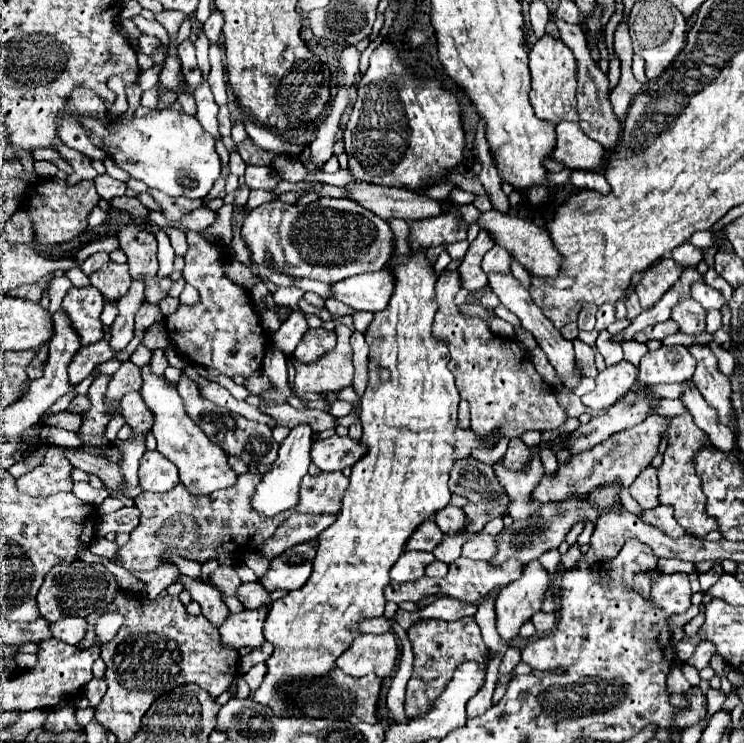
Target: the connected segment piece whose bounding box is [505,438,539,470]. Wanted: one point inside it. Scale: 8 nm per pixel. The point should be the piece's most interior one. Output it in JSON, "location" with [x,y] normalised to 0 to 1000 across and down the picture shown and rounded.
{"location":[695,611]}

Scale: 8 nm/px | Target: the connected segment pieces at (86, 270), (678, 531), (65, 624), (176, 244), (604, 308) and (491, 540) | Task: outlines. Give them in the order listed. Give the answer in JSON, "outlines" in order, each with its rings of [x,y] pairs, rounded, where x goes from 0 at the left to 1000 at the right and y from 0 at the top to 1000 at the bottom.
{"outlines":[[[[130,339],[130,342],[120,345],[120,347],[112,353],[109,363],[112,363],[112,369],[122,371],[130,361],[136,361],[136,358],[138,358],[138,355],[144,355],[144,353],[147,353],[147,342],[144,342],[144,339]]],[[[886,681],[883,686],[872,686],[872,689],[864,689],[864,703],[875,705],[875,708],[883,708],[888,716],[894,716],[897,721],[902,724],[915,724],[921,721],[921,713],[910,705],[910,700],[905,697],[905,684],[899,681]]],[[[87,832],[87,834],[77,834],[77,840],[66,840],[66,848],[71,848],[71,859],[87,864],[87,867],[103,867],[109,864],[109,859],[114,856],[114,845],[117,845],[117,834],[114,832]]],[[[222,307],[222,312],[224,312],[227,320],[230,320],[230,331],[233,331],[235,342],[238,342],[238,345],[246,345],[246,342],[251,339],[251,334],[254,334],[251,320],[249,320],[249,312],[246,312],[246,310],[238,310],[238,307]]],[[[808,409],[802,420],[802,433],[827,433],[827,412],[824,409]]],[[[641,719],[620,738],[620,748],[633,754],[660,754],[668,746],[668,727],[657,719]]]]}

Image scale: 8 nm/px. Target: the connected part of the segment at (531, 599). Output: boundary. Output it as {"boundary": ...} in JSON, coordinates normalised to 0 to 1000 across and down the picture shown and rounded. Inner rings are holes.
{"boundary":[[[716,754],[708,759],[703,775],[681,786],[668,808],[668,851],[679,867],[687,867],[698,856],[698,845],[727,821],[727,810],[735,797],[735,770]]]}

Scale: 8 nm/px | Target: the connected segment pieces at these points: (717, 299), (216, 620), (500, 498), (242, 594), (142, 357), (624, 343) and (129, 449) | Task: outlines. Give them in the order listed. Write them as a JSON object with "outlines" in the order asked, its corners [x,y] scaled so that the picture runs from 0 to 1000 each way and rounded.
{"outlines":[[[[931,382],[929,388],[929,398],[948,415],[948,417],[956,417],[956,415],[969,415],[974,409],[974,401],[966,390],[956,388],[953,382]]],[[[243,775],[241,783],[249,789],[249,794],[257,797],[257,805],[262,810],[267,810],[270,826],[276,826],[276,832],[289,845],[294,845],[308,832],[308,818],[300,813],[297,797],[292,791],[286,791],[284,786],[273,783],[273,781],[254,778],[254,775]]],[[[668,665],[663,676],[641,676],[641,678],[628,678],[622,681],[622,689],[630,694],[630,711],[625,713],[630,716],[644,716],[652,711],[652,705],[668,694],[681,692],[687,670],[681,665]]],[[[345,783],[337,786],[324,786],[319,791],[316,805],[329,816],[329,818],[348,818],[356,816],[356,808],[362,805],[362,797],[356,797],[356,791]]],[[[190,460],[180,475],[176,478],[175,485],[187,493],[198,491],[204,480],[204,472],[198,470]]],[[[835,458],[835,468],[840,474],[840,485],[848,490],[859,490],[859,485],[870,476],[870,466],[851,458]]],[[[155,592],[155,600],[163,603],[165,611],[165,622],[163,622],[163,635],[171,646],[173,654],[184,654],[187,643],[184,643],[184,630],[187,630],[187,619],[195,611],[195,592]]]]}

